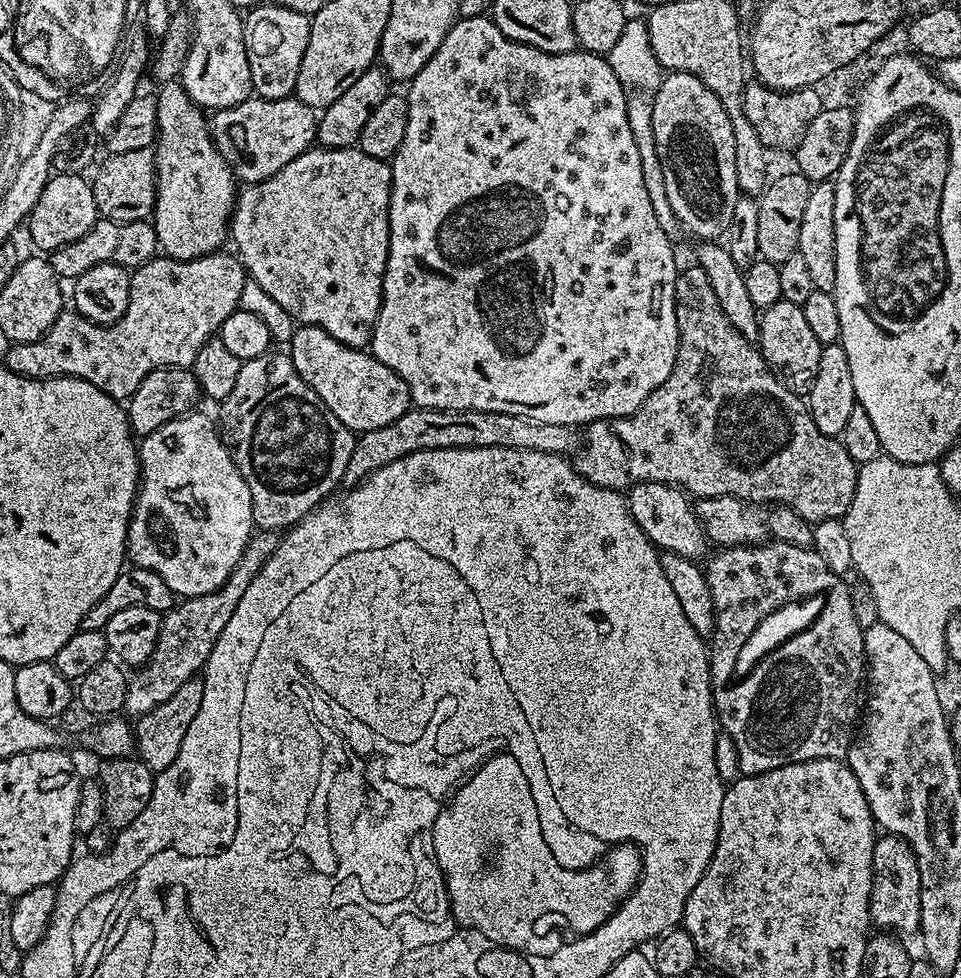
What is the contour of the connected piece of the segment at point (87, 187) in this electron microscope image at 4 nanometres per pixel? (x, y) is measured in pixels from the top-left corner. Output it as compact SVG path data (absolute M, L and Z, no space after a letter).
M56 172L49 176L42 190L37 204L26 219L26 225L39 251L51 254L62 246L70 246L70 242L78 242L90 226L94 226L98 219L94 190L91 183L80 174L70 172Z

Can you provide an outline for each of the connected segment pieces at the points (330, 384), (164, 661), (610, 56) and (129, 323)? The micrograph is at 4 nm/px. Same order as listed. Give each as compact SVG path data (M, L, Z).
M312 324L297 327L290 341L290 355L294 370L322 398L334 418L357 434L390 426L394 418L402 418L412 404L410 390L390 366L382 366L371 351L352 348L334 339L326 330Z
M276 530L253 531L246 542L246 550L242 550L242 558L238 558L238 566L234 566L230 578L226 578L221 588L210 594L181 599L173 603L169 612L163 613L154 654L150 654L150 658L131 673L128 681L124 712L129 717L139 718L154 710L154 706L162 706L170 694L180 689L182 682L193 679L203 669L210 658L210 650L214 650L214 642L218 642L218 634L226 630L226 622L230 622L242 594L246 594L250 582L258 578L258 570L266 566L281 539L281 533Z
M629 19L627 26L618 37L618 43L614 50L606 53L608 64L614 70L618 82L623 84L625 89L636 92L648 92L646 96L628 96L628 121L630 130L634 134L634 142L638 142L638 158L642 158L642 178L646 178L646 194L650 194L650 203L654 206L654 215L658 218L658 226L666 234L666 238L673 242L679 241L682 225L680 220L670 210L670 198L666 198L666 178L662 175L662 162L658 162L658 150L652 141L652 107L654 106L654 95L660 87L662 69L654 50L650 46L648 37L648 26L643 19Z
M211 252L208 256L193 260L174 260L171 256L157 255L131 273L130 302L126 306L126 314L122 314L118 322L95 324L75 310L65 310L54 326L42 334L42 338L25 344L12 344L3 363L10 371L35 380L48 380L51 376L76 376L79 380L98 386L98 390L110 398L127 402L134 390L142 386L142 378L146 378L146 374L159 368L191 369L194 358L198 358L198 350L202 350L204 343L219 333L222 322L226 322L226 318L230 318L230 314L240 307L239 298L246 273L239 255L229 252Z

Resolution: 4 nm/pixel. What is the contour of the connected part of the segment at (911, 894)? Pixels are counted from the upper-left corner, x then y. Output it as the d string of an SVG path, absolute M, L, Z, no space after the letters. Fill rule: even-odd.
M884 834L874 846L872 889L868 915L877 929L888 934L915 933L920 926L920 871L916 855L901 836Z

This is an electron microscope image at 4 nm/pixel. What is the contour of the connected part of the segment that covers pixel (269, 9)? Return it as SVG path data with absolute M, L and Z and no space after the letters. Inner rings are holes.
M283 3L263 4L244 16L244 41L252 90L261 100L286 100L296 91L298 70L302 67L302 54L306 54L306 42L310 42L312 21L301 12L285 8Z

